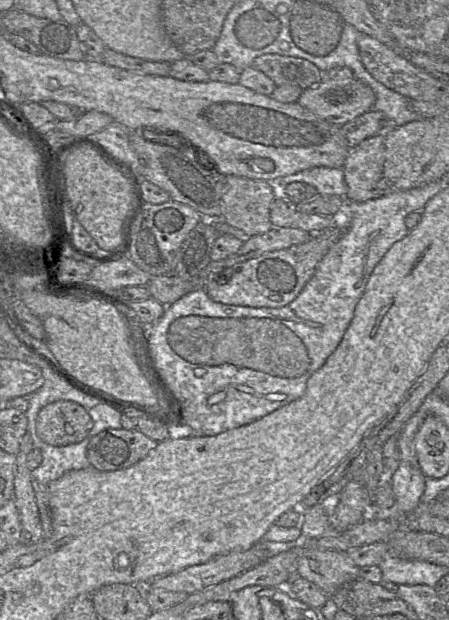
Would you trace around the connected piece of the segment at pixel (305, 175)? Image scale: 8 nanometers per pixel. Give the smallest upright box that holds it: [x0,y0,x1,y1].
[267,167,348,198]

